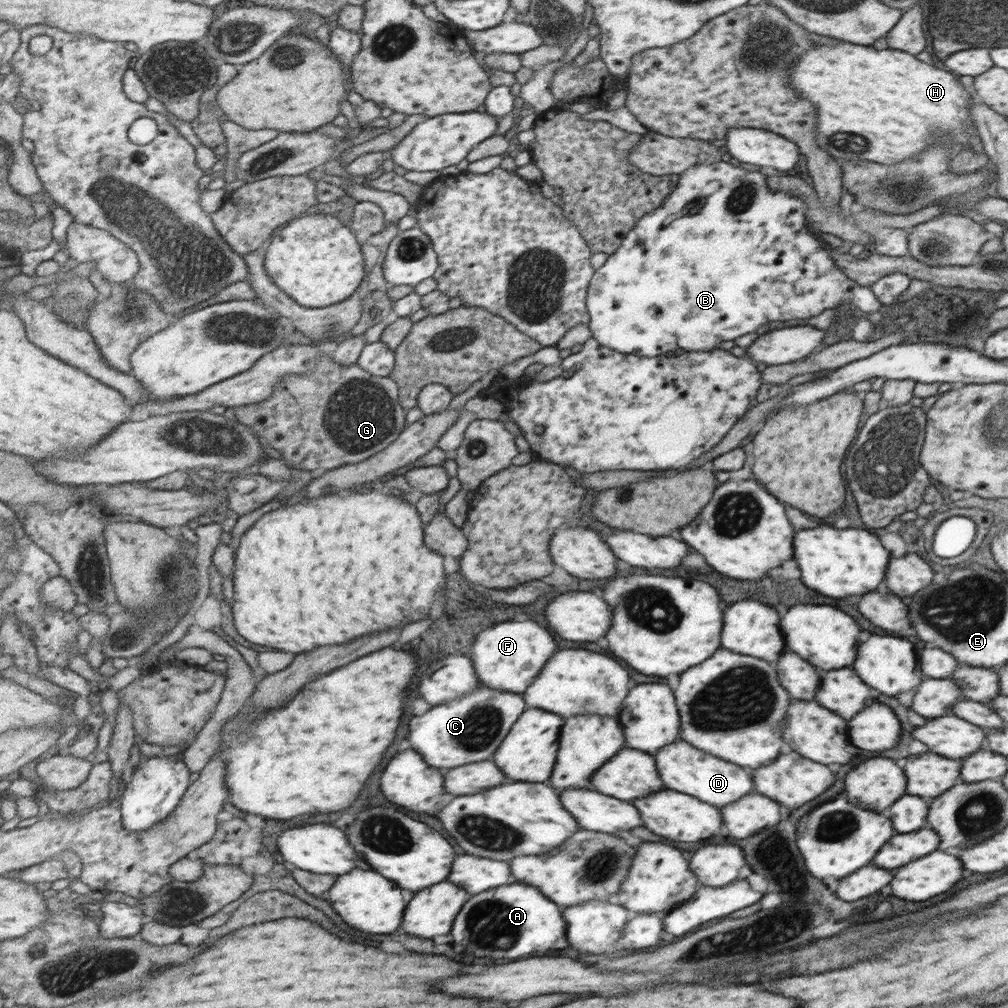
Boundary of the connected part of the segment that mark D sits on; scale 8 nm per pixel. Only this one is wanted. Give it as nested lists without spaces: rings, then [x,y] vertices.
[[[675,742],[675,744],[659,750],[655,754],[655,764],[659,764],[659,776],[663,776],[663,784],[667,784],[667,788],[675,788],[675,792],[687,792],[689,796],[699,796],[699,800],[706,801],[707,804],[715,804],[715,806],[734,803],[736,800],[741,799],[742,796],[749,794],[754,786],[753,782],[751,782],[753,777],[745,772],[746,768],[739,768],[739,766],[735,766],[731,762],[725,762],[725,760],[719,760],[719,758],[711,756],[711,754],[699,752],[699,750],[691,748],[685,742]]]

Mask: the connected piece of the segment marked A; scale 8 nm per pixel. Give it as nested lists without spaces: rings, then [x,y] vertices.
[[[527,884],[503,885],[473,896],[463,908],[451,936],[455,942],[467,946],[475,956],[483,958],[521,958],[535,956],[537,952],[551,950],[559,938],[567,934],[567,920],[564,908],[559,908],[550,897],[545,896],[538,887]]]

